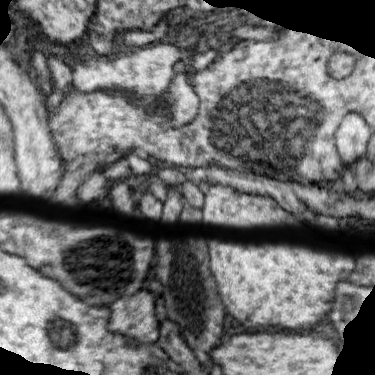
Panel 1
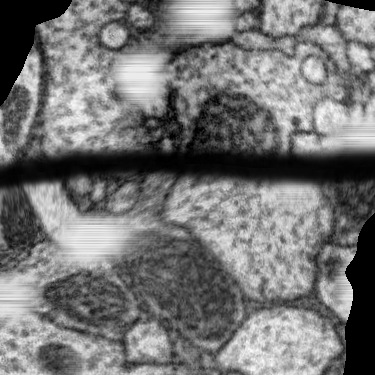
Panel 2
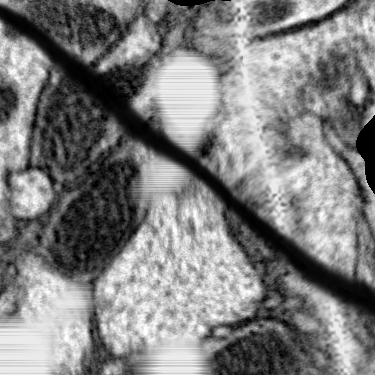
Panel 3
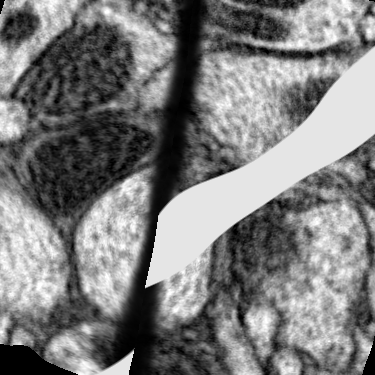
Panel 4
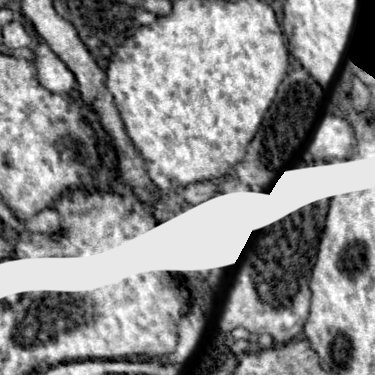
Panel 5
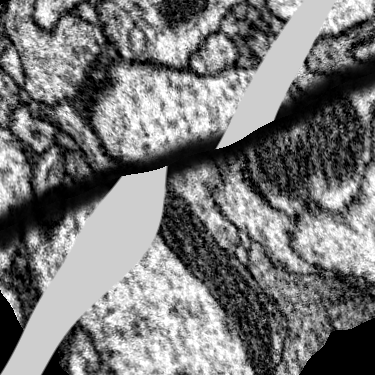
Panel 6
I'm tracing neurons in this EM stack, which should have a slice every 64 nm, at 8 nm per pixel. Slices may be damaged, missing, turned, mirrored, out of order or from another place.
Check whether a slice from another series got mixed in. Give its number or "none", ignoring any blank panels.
6

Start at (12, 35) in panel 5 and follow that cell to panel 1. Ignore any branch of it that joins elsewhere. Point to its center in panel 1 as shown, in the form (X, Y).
(352, 137)

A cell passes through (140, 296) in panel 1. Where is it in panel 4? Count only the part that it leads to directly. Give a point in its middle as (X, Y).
(4, 120)

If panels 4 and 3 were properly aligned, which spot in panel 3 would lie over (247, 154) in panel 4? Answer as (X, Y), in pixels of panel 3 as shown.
(256, 182)

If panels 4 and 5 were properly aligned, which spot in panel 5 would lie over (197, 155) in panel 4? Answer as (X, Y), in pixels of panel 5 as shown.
(142, 188)

